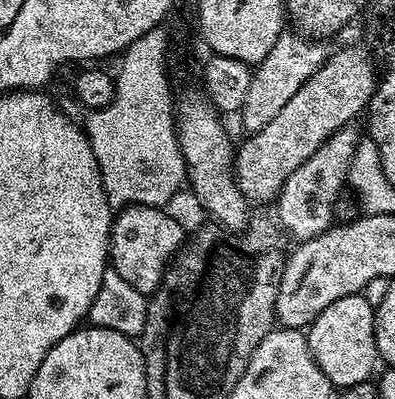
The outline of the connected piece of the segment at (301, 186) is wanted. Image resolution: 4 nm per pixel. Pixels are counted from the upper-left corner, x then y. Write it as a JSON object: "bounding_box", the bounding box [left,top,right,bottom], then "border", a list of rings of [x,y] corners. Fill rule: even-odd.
{"bounding_box":[275,124,360,241],"border":[[[349,124],[336,134],[330,135],[307,162],[302,162],[289,175],[288,181],[281,188],[275,205],[275,217],[282,230],[292,238],[294,236],[295,241],[310,240],[333,225],[334,206],[342,188],[345,189],[347,185],[351,162],[360,137],[360,132],[354,127],[356,126]]]}

